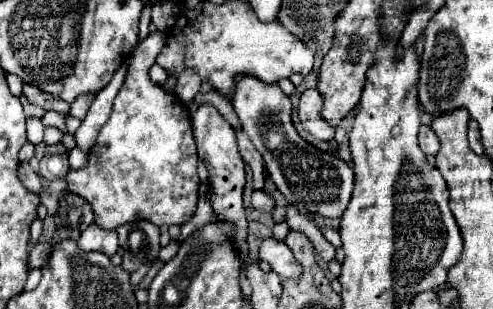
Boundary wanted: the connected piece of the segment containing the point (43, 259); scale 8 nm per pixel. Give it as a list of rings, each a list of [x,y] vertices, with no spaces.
[[[35,243],[31,253],[29,253],[29,269],[37,269],[43,267],[49,259],[51,253],[51,245],[49,243]]]

